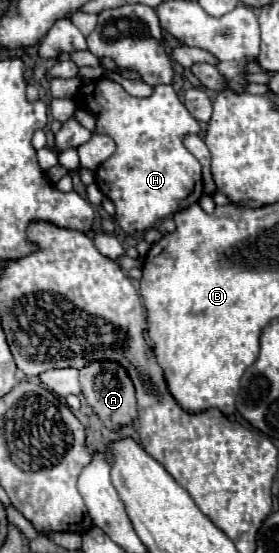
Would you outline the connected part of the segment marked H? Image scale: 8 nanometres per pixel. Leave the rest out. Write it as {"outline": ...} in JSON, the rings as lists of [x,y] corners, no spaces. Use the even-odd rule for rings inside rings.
{"outline":[[[95,79],[83,83],[77,93],[73,95],[73,101],[79,109],[93,109],[95,121],[95,133],[109,135],[117,149],[115,153],[99,165],[95,171],[95,183],[97,187],[113,201],[115,205],[115,221],[121,225],[127,233],[143,233],[151,229],[161,219],[197,203],[203,195],[203,181],[201,181],[201,165],[195,155],[187,151],[183,145],[183,137],[187,133],[199,133],[197,121],[191,117],[191,113],[185,109],[181,99],[177,97],[175,89],[171,85],[157,85],[153,87],[153,95],[149,97],[131,97],[117,81],[111,79]]]}

